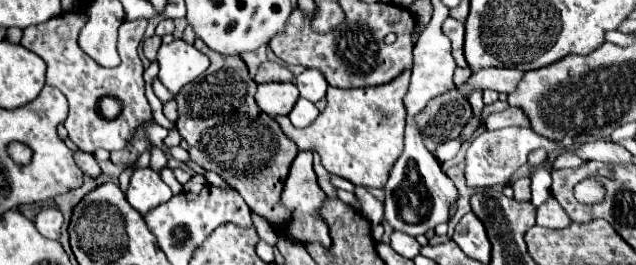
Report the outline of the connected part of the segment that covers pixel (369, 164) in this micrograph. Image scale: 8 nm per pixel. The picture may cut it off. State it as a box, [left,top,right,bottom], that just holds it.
[277,70,411,188]

